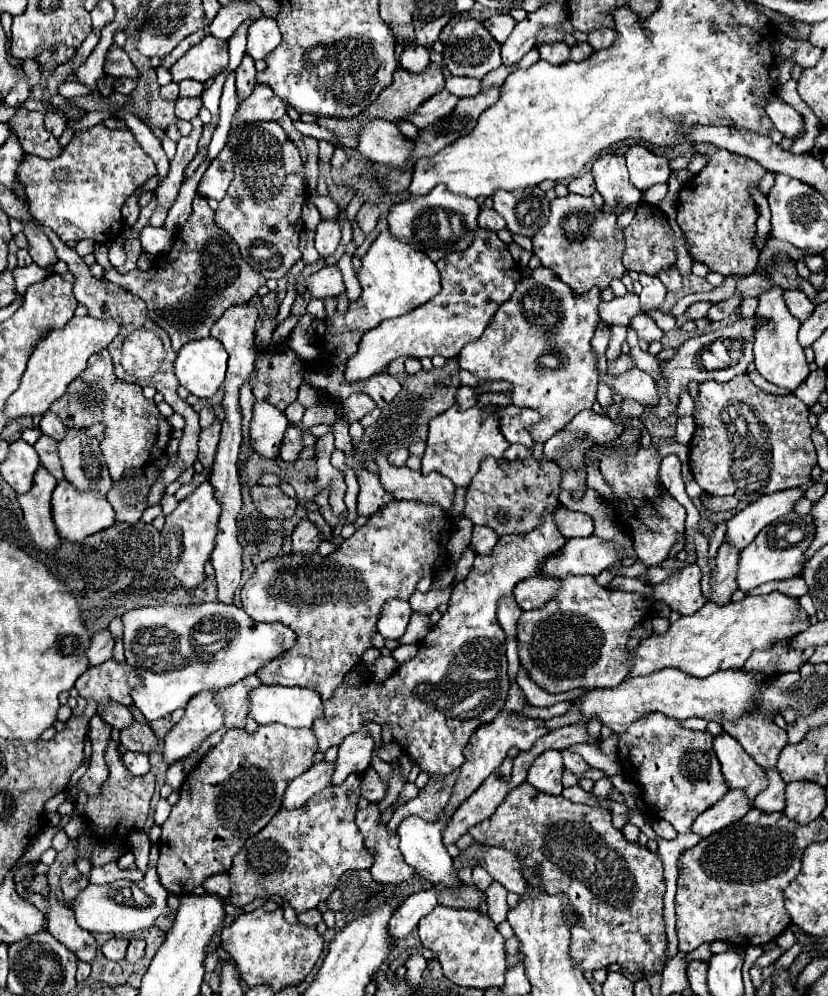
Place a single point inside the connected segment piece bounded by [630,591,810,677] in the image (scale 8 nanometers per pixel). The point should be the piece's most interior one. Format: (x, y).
(717, 637)

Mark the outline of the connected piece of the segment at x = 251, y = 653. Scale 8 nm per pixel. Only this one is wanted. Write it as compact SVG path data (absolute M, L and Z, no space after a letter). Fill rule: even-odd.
M202 603L194 607L142 607L132 609L130 613L122 615L124 621L124 649L126 649L126 663L140 675L142 685L132 691L134 705L140 713L148 719L160 719L174 713L204 689L222 689L228 685L238 683L240 679L254 675L264 663L272 661L274 657L288 651L294 641L296 633L282 623L260 623L234 605L222 603Z

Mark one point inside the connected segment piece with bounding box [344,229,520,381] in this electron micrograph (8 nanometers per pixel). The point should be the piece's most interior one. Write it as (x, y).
(475, 282)

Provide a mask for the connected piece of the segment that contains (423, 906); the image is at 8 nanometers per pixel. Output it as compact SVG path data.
M434 885L426 891L418 891L404 899L404 903L396 909L394 917L390 919L390 935L394 939L400 939L408 935L420 921L420 917L434 911L438 905L438 893L444 889L444 885Z

